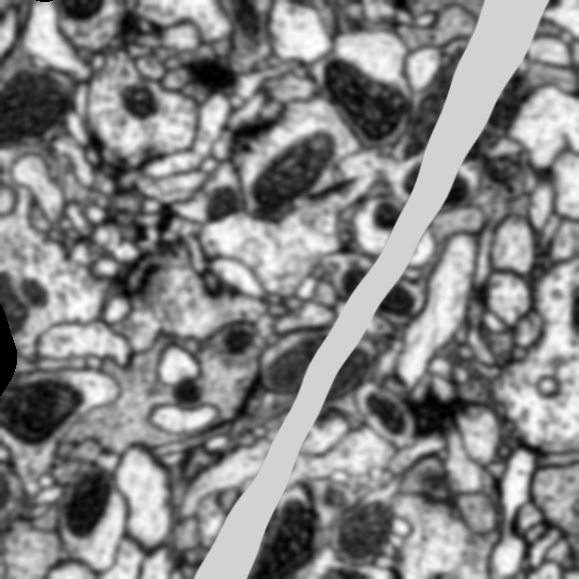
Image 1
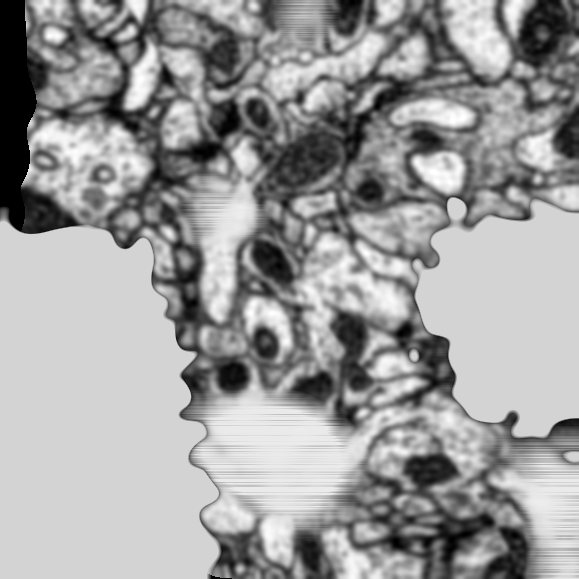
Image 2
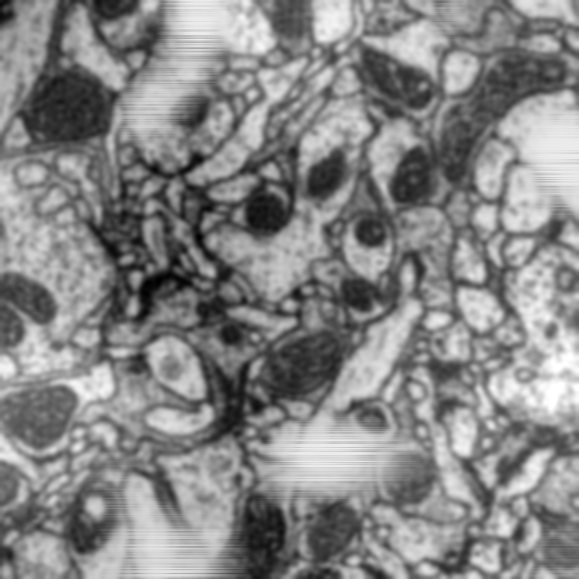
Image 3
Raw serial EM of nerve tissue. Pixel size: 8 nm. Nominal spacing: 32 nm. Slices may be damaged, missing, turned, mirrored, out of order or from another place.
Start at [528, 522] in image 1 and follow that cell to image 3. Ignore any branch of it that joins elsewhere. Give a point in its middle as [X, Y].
[522, 508]

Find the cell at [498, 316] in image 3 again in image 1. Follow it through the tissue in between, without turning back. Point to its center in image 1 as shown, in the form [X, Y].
[504, 294]

